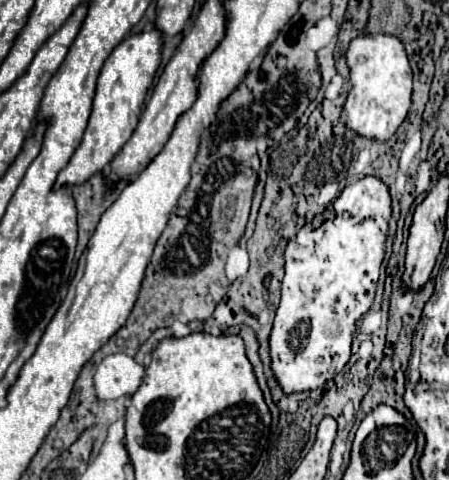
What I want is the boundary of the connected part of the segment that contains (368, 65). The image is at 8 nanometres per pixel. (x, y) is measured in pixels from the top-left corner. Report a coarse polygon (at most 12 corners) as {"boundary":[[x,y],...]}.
{"boundary":[[392,35],[348,45],[346,129],[390,139],[412,105],[412,69]]}

